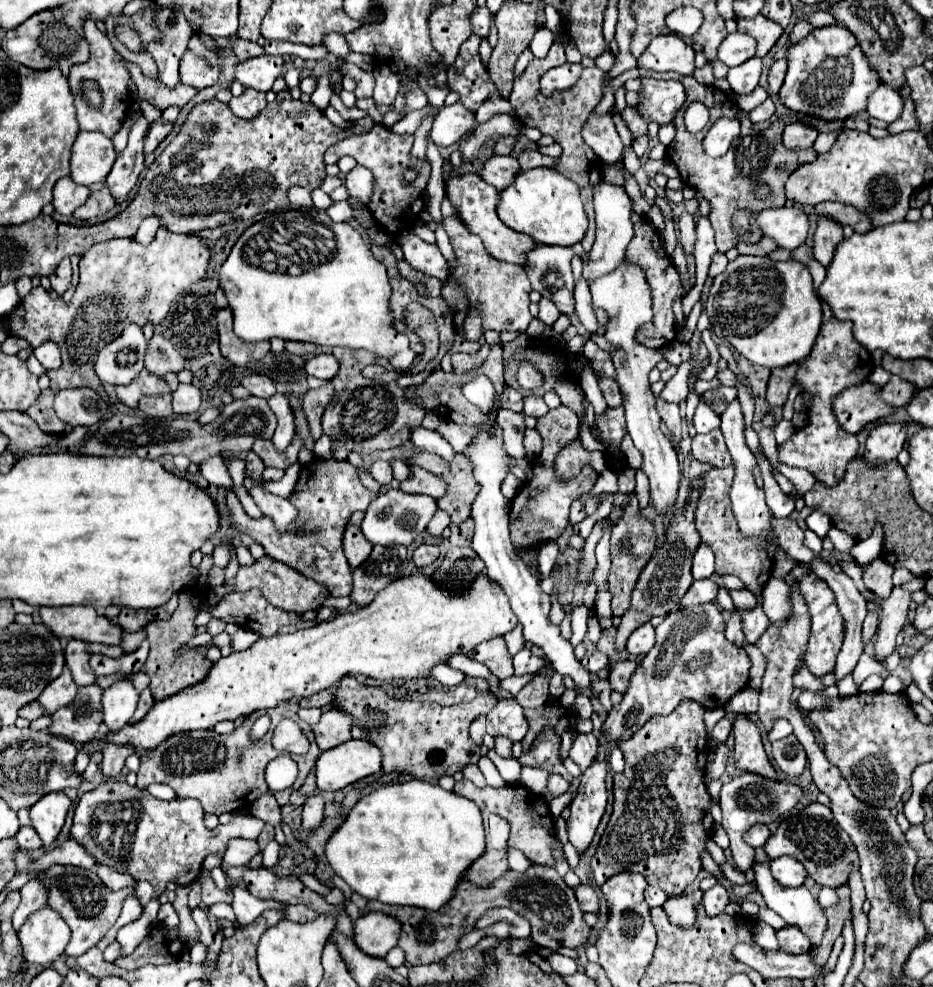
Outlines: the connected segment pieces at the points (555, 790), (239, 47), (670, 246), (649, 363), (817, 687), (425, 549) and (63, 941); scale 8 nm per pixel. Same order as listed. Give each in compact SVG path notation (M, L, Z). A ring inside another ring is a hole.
M552 774L550 780L548 780L548 790L554 794L554 796L562 796L564 792L568 792L570 784L568 780L564 780L560 774Z
M236 38L236 40L232 42L232 50L234 50L234 54L238 56L238 62L264 56L264 48L262 48L260 44L250 42L250 40L242 40L242 38Z
M664 213L664 221L665 221L665 230L662 233L662 240L663 240L663 248L666 252L666 256L671 257L676 246L677 246L677 238L676 232L674 227L673 219L666 216Z
M622 262L622 266L590 284L594 308L604 308L610 316L606 324L606 334L612 344L616 344L616 352L620 352L620 360L612 360L616 364L616 382L624 396L624 408L626 408L626 426L628 434L632 436L636 448L642 452L644 462L642 470L650 478L650 496L654 500L656 512L668 512L676 504L678 484L680 484L680 466L676 458L676 450L666 440L666 436L660 432L660 416L656 408L652 408L652 392L648 382L648 372L664 360L664 354L658 350L650 350L634 340L636 330L640 324L646 324L652 318L652 294L644 280L644 272L640 268Z
M804 660L798 662L792 680L794 680L794 686L796 686L796 688L802 688L802 690L810 690L810 692L816 692L816 694L822 694L822 690L824 690L822 680L810 674L810 670L808 670L806 664L804 664Z
M418 544L412 552L412 560L418 568L426 568L434 564L440 558L440 548L438 546L428 546L428 544Z
M42 906L40 910L32 912L32 916L28 916L28 920L20 928L18 936L20 936L22 948L24 948L26 964L42 964L44 966L44 964L54 962L58 956L64 954L64 948L70 940L70 928L58 912L52 912L50 906Z

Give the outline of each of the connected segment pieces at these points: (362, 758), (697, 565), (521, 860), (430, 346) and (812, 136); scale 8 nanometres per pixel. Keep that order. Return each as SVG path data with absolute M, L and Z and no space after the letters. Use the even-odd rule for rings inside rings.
M348 740L320 754L316 784L320 790L342 790L382 770L382 752L368 740Z
M702 544L696 550L694 562L692 562L692 574L694 574L694 580L710 578L714 574L714 556L712 556L712 550L706 544Z
M508 848L508 866L510 870L518 870L518 872L526 872L526 868L530 868L530 860L516 848Z
M412 302L408 308L406 308L406 324L412 332L416 332L422 342L424 342L424 356L422 358L428 358L428 356L436 356L439 350L439 335L437 331L436 318L434 314L424 308L422 304L418 302Z
M802 122L788 124L782 134L784 146L788 146L788 148L810 148L816 138L818 138L818 130L814 126L806 126Z

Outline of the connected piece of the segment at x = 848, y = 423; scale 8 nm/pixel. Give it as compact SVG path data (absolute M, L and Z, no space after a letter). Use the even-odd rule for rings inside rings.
M868 382L836 396L834 412L846 432L858 434L866 424L894 414L896 408L880 398L880 386Z

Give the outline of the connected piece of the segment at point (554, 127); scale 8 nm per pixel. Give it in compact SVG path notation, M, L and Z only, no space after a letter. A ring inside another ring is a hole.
M552 46L548 56L542 58L542 60L534 58L528 64L528 68L524 70L524 74L514 80L514 90L512 90L510 100L512 102L520 100L520 114L516 114L516 116L518 116L518 120L524 122L524 126L538 128L542 134L552 136L562 146L564 152L562 152L562 156L558 158L558 162L552 168L556 172L564 174L566 178L574 180L582 190L582 202L584 202L590 226L588 226L588 232L586 232L584 240L580 242L580 250L582 252L590 252L592 244L594 244L594 228L596 228L594 226L594 208L592 208L592 188L602 182L602 162L592 152L592 148L588 148L588 144L584 144L578 128L580 128L582 120L586 120L588 110L592 110L600 102L600 98L602 98L602 82L604 82L606 72L596 68L596 66L592 70L584 68L584 76L572 88L568 88L564 92L554 92L552 96L544 96L540 92L540 76L544 72L548 72L550 68L558 66L558 64L564 64L564 46Z

